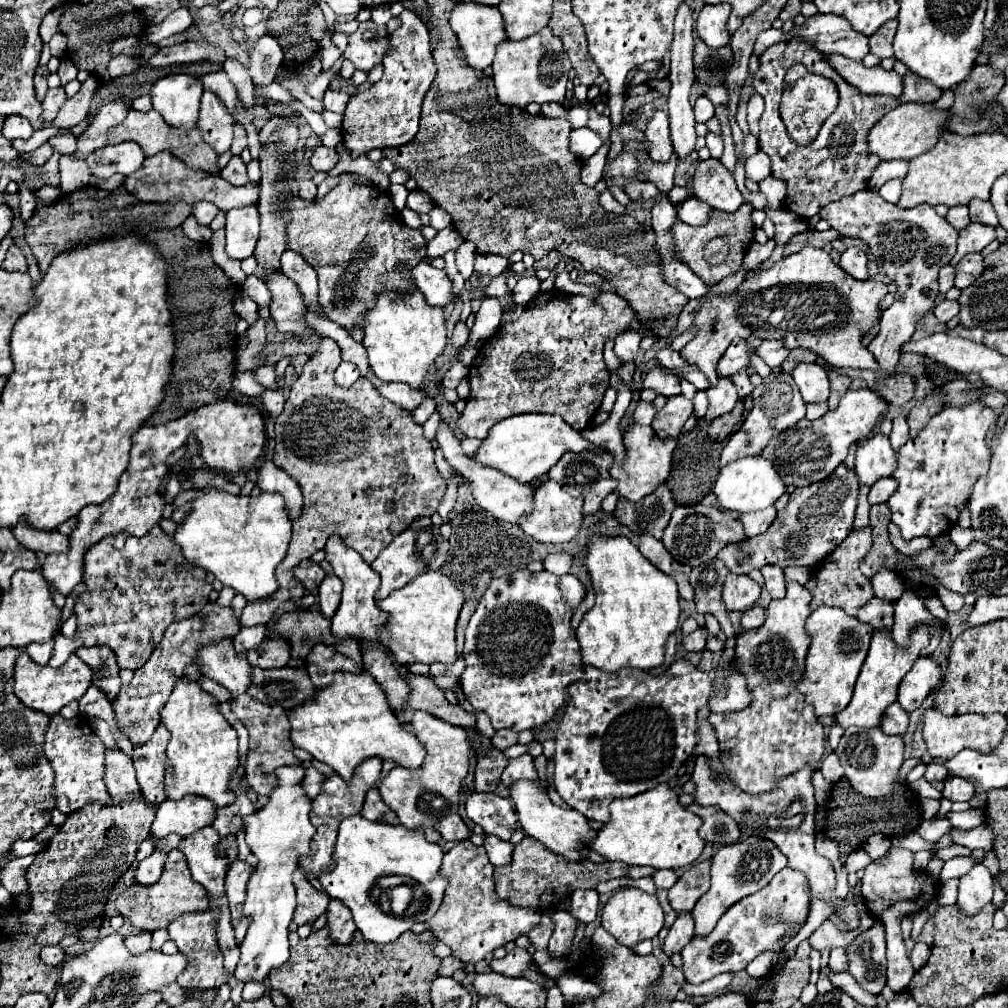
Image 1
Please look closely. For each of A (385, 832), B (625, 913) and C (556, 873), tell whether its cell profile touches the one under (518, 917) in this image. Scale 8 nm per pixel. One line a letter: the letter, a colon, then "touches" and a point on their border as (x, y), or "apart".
A: touches (444, 890)
B: apart
C: touches (508, 900)

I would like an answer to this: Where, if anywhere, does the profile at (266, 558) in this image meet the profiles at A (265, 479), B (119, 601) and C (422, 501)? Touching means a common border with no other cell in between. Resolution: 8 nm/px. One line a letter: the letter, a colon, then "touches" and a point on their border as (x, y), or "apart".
A: touches (283, 500)
B: touches (186, 560)
C: touches (276, 568)

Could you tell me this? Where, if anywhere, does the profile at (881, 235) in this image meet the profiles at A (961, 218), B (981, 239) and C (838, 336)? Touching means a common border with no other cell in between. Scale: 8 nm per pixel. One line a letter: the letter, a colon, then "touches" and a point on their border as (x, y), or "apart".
A: touches (951, 224)
B: touches (956, 248)
C: touches (874, 358)

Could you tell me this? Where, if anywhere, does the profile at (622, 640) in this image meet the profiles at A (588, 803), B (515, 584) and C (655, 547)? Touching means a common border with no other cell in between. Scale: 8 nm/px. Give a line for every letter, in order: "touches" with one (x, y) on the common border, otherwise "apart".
A: touches (617, 670)
B: touches (580, 650)
C: touches (659, 570)

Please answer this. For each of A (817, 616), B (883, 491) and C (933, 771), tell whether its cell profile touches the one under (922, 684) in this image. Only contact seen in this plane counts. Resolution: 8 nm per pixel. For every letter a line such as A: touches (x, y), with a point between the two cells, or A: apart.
A: apart
B: apart
C: apart

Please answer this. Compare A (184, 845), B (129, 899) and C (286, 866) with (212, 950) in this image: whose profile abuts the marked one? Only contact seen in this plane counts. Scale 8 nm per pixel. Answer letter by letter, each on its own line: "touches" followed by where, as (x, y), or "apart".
A: touches (214, 913)
B: touches (186, 913)
C: touches (238, 978)

